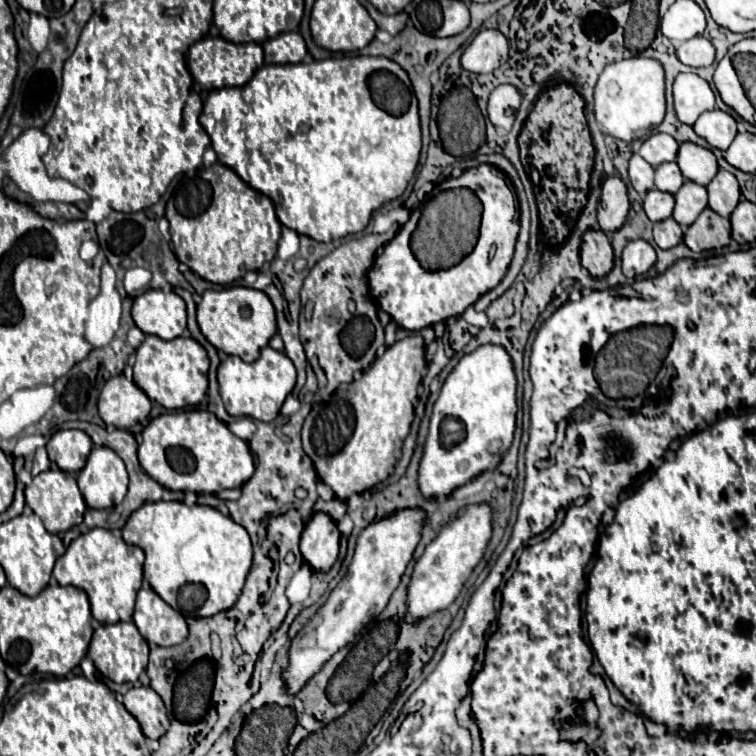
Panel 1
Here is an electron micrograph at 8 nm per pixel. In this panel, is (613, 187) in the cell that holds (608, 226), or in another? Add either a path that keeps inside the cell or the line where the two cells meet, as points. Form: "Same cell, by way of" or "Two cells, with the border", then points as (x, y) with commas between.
Same cell, by way of (612, 207)

